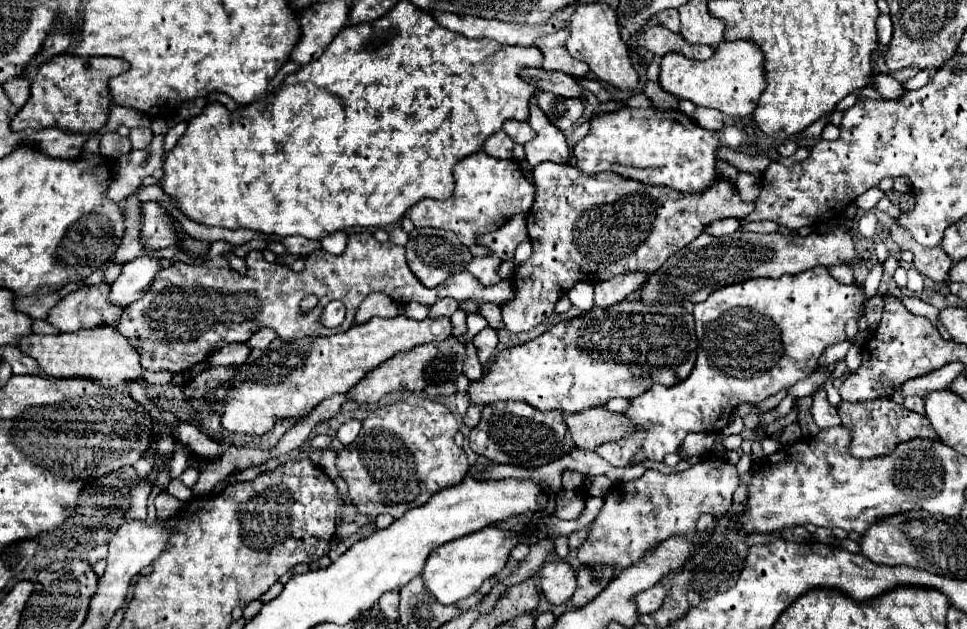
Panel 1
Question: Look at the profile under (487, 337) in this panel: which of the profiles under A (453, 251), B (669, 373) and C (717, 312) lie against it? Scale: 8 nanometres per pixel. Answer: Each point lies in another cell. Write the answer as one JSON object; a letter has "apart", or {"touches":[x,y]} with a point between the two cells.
{"A":"apart","B":{"touches":[490,361]},"C":"apart"}

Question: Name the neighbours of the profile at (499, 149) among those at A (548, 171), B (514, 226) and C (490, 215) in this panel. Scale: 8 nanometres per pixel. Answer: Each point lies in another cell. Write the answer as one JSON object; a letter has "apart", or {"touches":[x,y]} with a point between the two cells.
{"A":"apart","B":"apart","C":{"touches":[494,156]}}

